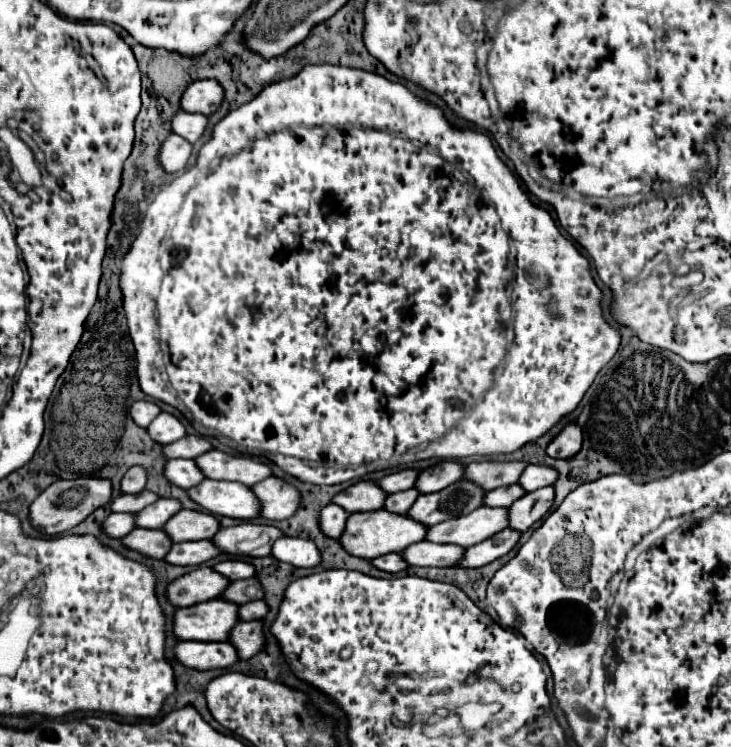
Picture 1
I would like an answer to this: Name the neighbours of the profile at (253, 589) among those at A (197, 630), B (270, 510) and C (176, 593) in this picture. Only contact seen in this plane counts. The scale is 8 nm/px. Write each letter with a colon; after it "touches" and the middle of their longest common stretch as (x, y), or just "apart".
A: touches (229, 601)
B: apart
C: touches (224, 589)

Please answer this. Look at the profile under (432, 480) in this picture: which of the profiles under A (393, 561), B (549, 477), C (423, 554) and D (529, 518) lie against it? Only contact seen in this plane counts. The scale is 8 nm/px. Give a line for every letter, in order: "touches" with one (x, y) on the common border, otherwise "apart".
A: apart
B: apart
C: apart
D: apart

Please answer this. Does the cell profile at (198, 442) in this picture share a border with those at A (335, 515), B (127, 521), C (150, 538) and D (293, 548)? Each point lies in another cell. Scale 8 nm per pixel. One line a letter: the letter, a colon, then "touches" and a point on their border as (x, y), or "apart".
A: apart
B: apart
C: apart
D: apart

